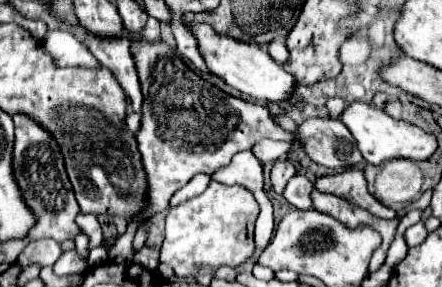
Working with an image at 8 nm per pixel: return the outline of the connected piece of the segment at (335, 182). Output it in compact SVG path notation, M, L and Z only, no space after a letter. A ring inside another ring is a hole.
M346 169L344 173L338 173L338 175L332 175L332 177L318 177L316 179L316 189L322 191L322 193L338 195L338 197L370 211L372 215L376 215L380 219L398 217L394 209L384 207L378 199L374 199L368 193L366 179L364 179L364 173L360 169Z

